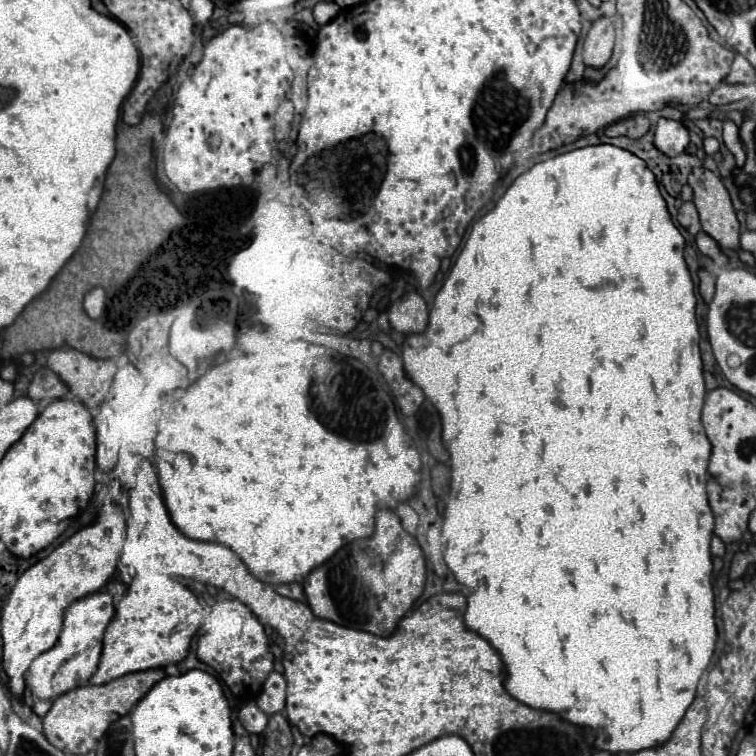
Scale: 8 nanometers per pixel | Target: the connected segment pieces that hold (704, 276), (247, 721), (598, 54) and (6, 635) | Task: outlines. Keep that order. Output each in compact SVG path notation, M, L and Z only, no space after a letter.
M701 270L699 272L699 278L701 278L701 286L699 286L699 292L703 296L705 302L709 302L713 298L713 290L715 290L715 278L713 274L709 274L707 270Z
M245 702L245 704L239 706L239 720L241 720L241 724L245 726L247 732L261 734L267 726L269 716L265 712L261 712L255 702Z
M599 16L593 22L593 26L585 38L585 44L583 44L585 64L593 66L593 68L601 68L603 64L607 64L607 60L613 52L613 40L615 40L615 28L613 28L611 18Z
M103 504L97 512L95 524L81 528L77 534L57 546L49 556L21 574L1 612L3 668L9 676L9 690L13 696L19 700L23 698L23 672L29 668L33 658L55 646L67 606L87 594L97 592L111 578L121 554L123 540L125 516L121 506Z

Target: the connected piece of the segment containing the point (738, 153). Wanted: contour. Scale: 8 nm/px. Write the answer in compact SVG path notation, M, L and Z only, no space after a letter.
M729 120L723 122L723 142L735 154L735 158L739 162L737 166L743 166L745 164L745 150L743 150L743 142L739 138L739 128L735 126L735 122L729 122Z

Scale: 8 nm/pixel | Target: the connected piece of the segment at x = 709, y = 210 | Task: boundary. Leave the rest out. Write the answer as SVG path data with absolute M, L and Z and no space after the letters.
M693 168L689 186L693 188L693 202L699 210L703 230L717 240L721 248L739 250L739 220L721 178L707 168Z

